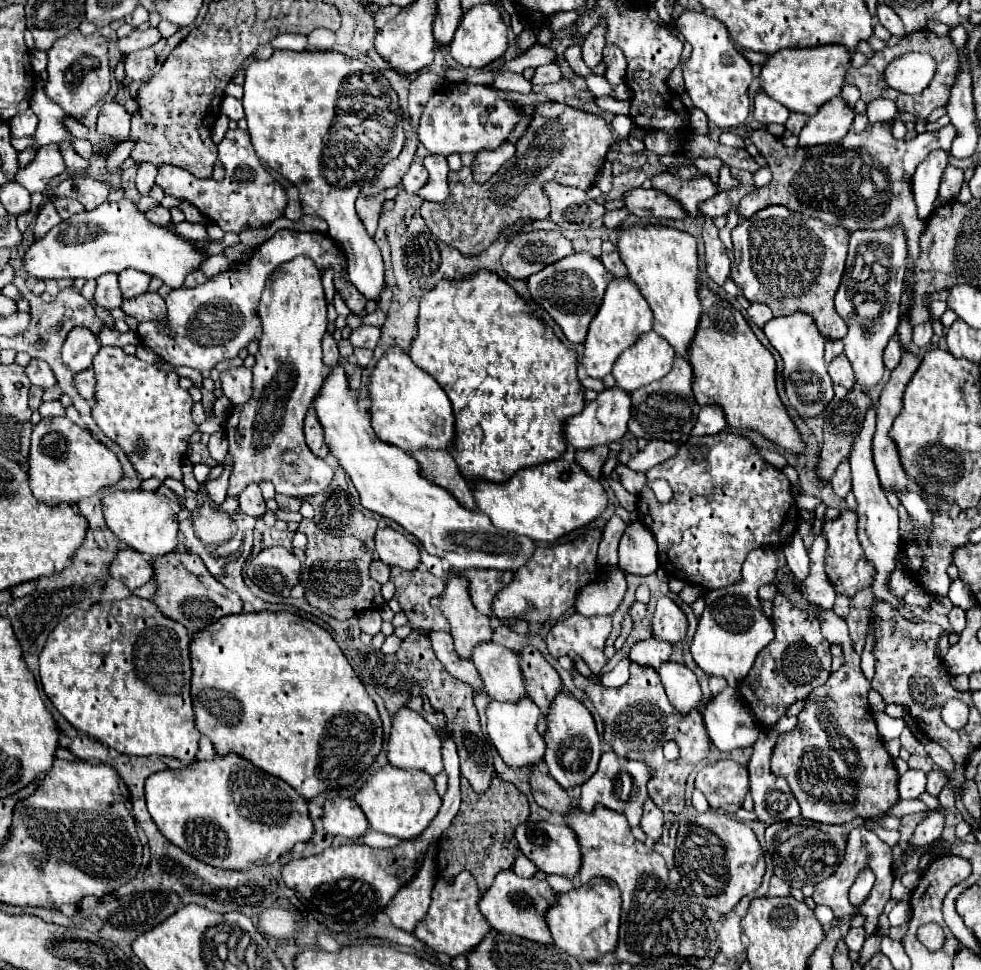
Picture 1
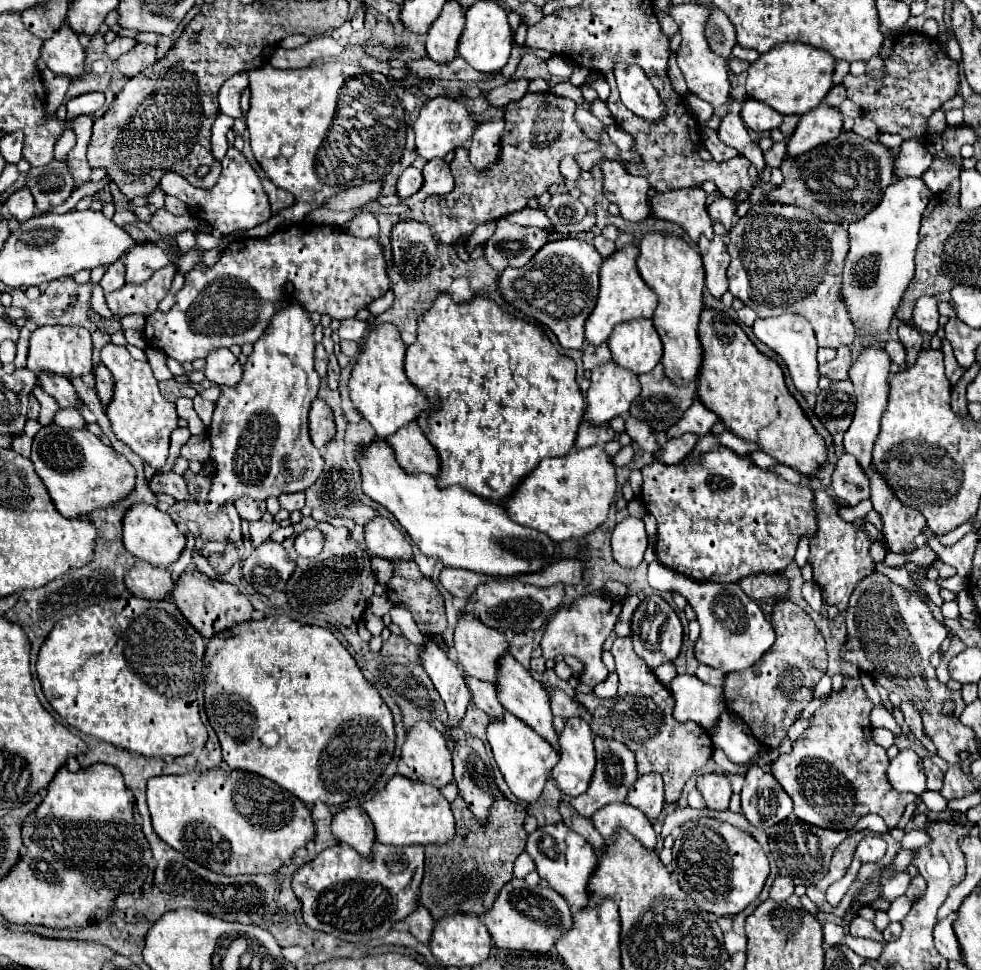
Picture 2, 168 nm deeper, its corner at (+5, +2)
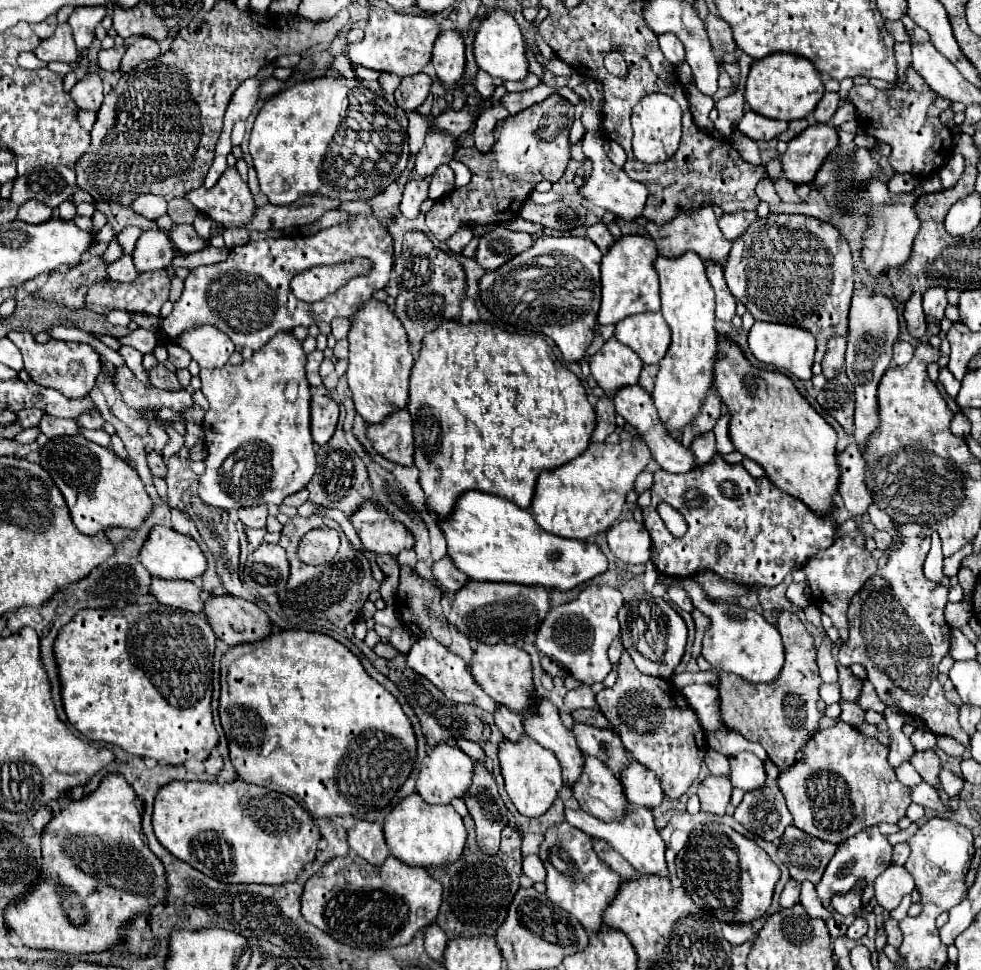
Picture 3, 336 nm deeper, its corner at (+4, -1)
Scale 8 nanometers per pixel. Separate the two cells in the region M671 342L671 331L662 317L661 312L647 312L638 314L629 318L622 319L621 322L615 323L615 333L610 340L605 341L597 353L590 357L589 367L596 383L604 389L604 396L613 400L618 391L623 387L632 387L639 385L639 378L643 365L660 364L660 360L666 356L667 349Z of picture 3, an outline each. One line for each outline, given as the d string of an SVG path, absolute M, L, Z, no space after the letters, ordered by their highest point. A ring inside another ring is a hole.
M647 312L615 323L614 337L634 351L643 365L653 365L666 356L671 331L661 312Z
M611 336L610 340L605 341L597 353L590 357L589 367L596 383L604 389L604 396L613 400L618 391L623 387L632 387L639 385L639 378L642 371L643 363L629 347L625 347L622 343Z

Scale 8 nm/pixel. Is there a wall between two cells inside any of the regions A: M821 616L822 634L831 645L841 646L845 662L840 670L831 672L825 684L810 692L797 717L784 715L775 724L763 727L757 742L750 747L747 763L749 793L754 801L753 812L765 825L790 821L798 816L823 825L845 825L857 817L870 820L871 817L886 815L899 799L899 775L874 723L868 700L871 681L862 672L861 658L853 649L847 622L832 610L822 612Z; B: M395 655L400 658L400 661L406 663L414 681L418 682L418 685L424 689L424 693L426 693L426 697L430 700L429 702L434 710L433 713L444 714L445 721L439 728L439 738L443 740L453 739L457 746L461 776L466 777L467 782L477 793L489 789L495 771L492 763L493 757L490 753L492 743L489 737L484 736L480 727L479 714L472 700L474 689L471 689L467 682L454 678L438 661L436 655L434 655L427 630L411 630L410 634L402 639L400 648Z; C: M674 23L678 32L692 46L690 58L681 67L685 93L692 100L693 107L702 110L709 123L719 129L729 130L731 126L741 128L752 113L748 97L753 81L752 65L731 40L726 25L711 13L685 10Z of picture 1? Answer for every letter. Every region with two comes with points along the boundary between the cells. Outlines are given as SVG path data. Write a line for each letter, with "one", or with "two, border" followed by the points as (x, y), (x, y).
A: two, border (797, 717), (794, 727), (776, 739), (770, 754), (770, 770), (786, 782), (801, 815)
B: one
C: one

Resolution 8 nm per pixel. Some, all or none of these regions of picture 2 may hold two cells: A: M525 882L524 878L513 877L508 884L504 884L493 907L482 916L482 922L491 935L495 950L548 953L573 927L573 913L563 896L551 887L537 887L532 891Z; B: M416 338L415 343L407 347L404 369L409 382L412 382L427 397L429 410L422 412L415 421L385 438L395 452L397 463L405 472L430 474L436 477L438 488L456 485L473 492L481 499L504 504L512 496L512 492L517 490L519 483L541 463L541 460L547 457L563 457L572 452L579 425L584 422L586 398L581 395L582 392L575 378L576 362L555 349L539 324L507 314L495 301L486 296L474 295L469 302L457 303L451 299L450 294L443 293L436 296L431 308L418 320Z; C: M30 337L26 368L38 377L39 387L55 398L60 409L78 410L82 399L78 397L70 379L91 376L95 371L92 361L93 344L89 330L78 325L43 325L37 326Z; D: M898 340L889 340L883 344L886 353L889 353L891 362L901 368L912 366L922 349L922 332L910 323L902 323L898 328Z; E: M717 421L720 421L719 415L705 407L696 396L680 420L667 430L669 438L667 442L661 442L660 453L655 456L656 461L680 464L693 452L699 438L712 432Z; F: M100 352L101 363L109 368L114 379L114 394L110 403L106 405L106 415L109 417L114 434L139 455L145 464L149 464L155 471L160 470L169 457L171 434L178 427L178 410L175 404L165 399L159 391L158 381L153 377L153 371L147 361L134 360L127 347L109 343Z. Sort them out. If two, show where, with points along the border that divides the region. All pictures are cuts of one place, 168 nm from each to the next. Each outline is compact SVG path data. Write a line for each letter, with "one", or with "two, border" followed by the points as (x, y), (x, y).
A: one
B: two, border (415, 421), (437, 454), (440, 463), (437, 476)
C: two, border (38, 377), (43, 373), (52, 373), (69, 379)
D: two, border (898, 338), (905, 350), (905, 365)
E: two, border (700, 436), (691, 432), (685, 432), (680, 436), (669, 438)
F: one

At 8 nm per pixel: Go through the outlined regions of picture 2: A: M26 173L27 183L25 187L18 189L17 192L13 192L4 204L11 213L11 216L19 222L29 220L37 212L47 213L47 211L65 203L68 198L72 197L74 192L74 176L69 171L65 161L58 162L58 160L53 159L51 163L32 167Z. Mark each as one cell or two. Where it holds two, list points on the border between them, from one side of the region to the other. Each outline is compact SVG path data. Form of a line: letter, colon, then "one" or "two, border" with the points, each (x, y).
A: two, border (24, 188), (26, 187), (33, 196), (37, 211)

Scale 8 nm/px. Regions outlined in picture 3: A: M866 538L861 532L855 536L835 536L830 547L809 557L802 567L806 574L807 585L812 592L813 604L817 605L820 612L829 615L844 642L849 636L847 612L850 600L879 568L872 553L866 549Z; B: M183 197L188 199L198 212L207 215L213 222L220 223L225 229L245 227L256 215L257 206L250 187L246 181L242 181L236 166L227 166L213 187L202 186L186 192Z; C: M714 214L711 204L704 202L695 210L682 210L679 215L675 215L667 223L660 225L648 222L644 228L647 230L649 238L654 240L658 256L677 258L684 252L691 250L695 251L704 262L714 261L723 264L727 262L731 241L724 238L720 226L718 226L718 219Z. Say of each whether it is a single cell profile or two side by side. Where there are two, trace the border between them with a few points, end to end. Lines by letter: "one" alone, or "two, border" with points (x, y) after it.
A: one
B: one
C: one

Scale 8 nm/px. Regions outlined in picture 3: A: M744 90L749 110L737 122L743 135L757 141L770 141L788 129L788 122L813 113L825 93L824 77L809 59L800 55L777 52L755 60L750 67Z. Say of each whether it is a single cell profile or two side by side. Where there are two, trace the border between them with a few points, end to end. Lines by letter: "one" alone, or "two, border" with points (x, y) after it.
A: two, border (749, 110), (754, 110), (766, 117), (787, 122)

